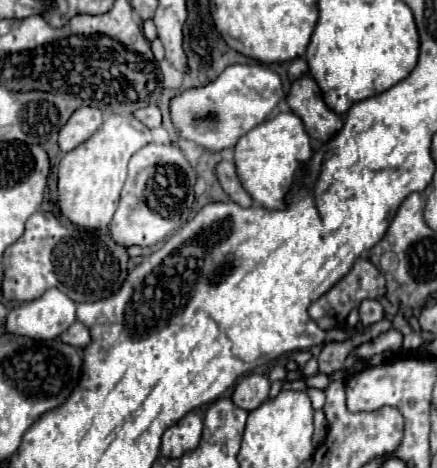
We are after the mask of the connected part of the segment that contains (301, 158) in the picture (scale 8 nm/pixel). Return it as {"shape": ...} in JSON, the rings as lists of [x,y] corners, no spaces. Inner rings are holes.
{"shape":[[[292,111],[278,113],[274,119],[256,125],[252,131],[240,137],[234,147],[234,165],[242,187],[258,205],[266,209],[284,207],[284,195],[288,195],[296,171],[300,169],[300,165],[308,163],[310,157],[310,137],[304,131],[302,119]]]}

